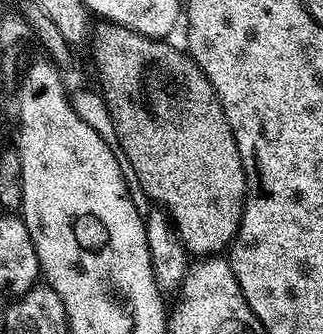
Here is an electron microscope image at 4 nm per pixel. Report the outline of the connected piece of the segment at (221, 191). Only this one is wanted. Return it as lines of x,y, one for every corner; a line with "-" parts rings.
99,20
93,26
88,46
90,45
90,53
94,56
94,69
98,72
98,81
102,84
100,94
110,109
112,126
115,127
116,139
119,140
118,149
121,156
126,157
128,163
136,171
140,185
149,200
157,203
165,212
170,214
174,232
181,239
182,246
186,248
187,254
198,259
205,259
211,255
221,254
233,242
235,235
238,234
238,225
242,221
242,203
246,195
246,172
244,171
244,163
240,159
240,151
236,147
236,139
232,135
232,127
228,127
228,119
224,115
222,104
212,87
212,83
204,75
200,66
192,60
189,52
183,51
181,48
178,50
176,46
169,45
170,43
166,39
145,37
128,27
117,25
111,21

